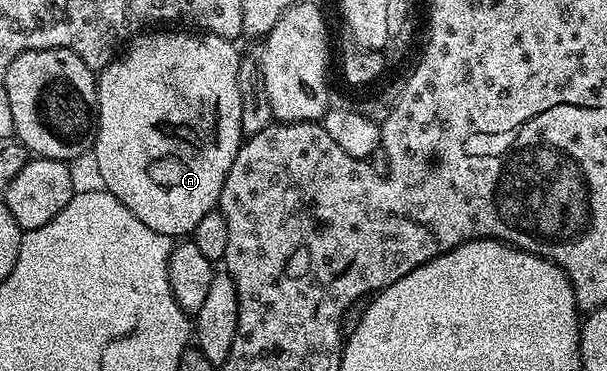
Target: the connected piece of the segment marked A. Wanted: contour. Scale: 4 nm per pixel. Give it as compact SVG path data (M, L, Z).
M146 30L133 37L125 51L115 55L110 65L97 73L98 133L94 139L92 157L94 156L94 164L98 167L98 176L102 179L101 187L111 192L124 206L128 206L128 210L132 210L132 214L136 214L136 218L140 218L140 222L144 222L144 226L148 226L148 230L156 234L164 234L171 238L189 237L194 231L196 222L200 222L204 214L217 209L220 190L224 190L224 178L228 178L228 170L244 139L240 126L238 46L233 40L203 34L198 30Z

